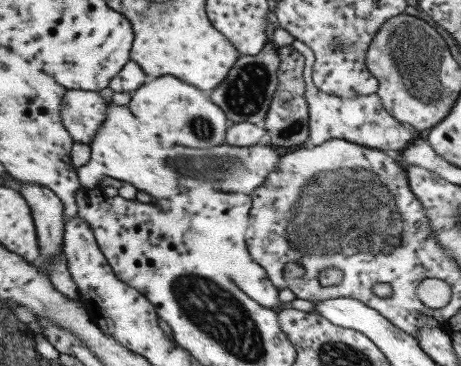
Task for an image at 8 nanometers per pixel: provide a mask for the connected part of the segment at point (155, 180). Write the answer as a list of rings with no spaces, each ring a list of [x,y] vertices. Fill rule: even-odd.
[[[113,102],[109,103],[106,119],[95,133],[90,148],[89,162],[78,168],[82,187],[94,189],[103,185],[104,177],[112,177],[148,193],[152,196],[152,203],[157,203],[158,200],[174,200],[174,197],[186,194],[190,187],[184,187],[182,183],[199,184],[202,181],[212,183],[212,188],[221,192],[240,192],[254,196],[256,191],[266,184],[267,177],[279,167],[279,161],[282,160],[282,153],[278,153],[278,149],[275,149],[271,143],[266,146],[256,144],[250,147],[224,144],[210,149],[198,149],[184,145],[164,147],[158,137],[148,139],[144,135],[140,121],[132,115],[127,104],[115,105]]]

